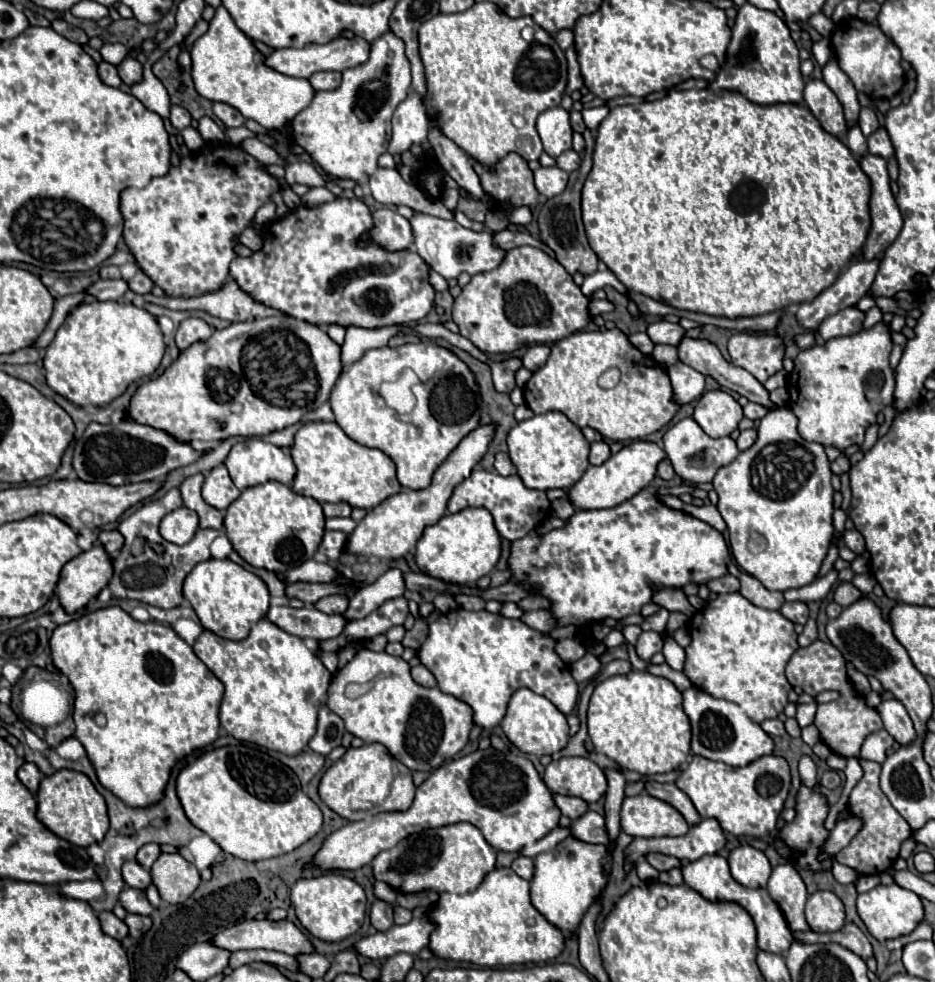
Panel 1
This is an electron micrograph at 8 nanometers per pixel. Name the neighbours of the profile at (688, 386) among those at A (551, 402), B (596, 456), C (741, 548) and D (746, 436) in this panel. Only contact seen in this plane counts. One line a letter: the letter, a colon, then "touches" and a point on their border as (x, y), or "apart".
A: touches (672, 387)
B: apart
C: touches (693, 368)
D: apart

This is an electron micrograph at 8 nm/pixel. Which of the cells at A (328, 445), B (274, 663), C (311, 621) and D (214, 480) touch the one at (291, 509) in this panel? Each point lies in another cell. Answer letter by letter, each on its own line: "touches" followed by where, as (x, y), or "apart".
A: touches (305, 495)
B: apart
C: apart
D: touches (233, 501)

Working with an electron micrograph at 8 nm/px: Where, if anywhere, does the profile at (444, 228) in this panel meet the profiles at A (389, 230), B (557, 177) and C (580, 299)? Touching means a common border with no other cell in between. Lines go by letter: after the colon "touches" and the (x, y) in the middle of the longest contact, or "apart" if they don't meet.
A: touches (412, 232)
B: apart
C: touches (491, 269)

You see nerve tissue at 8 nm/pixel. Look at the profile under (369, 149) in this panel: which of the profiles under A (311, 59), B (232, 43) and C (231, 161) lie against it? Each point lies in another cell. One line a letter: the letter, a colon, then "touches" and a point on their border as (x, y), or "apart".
A: touches (359, 63)
B: touches (303, 109)
C: apart

